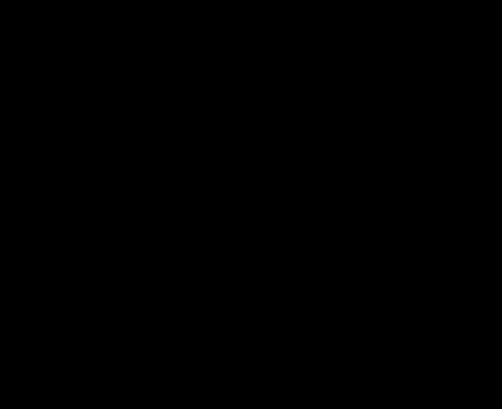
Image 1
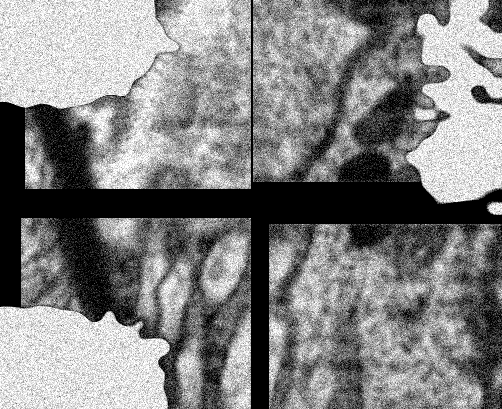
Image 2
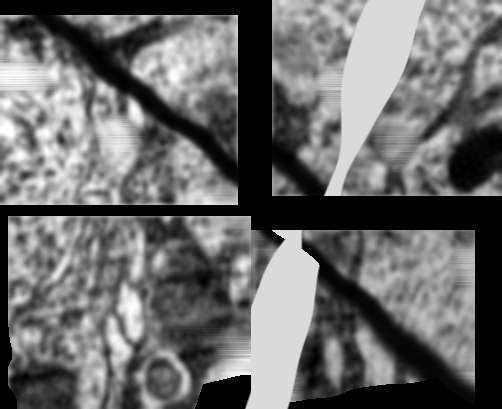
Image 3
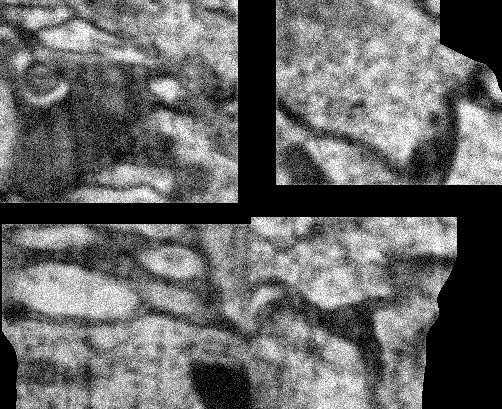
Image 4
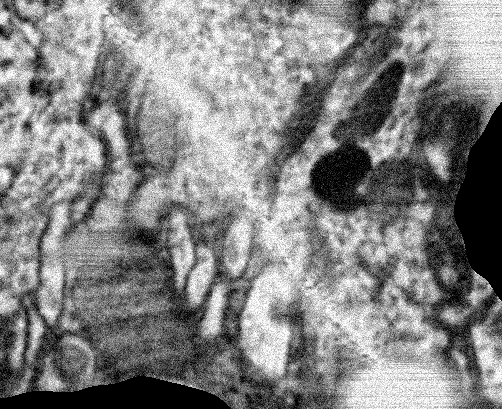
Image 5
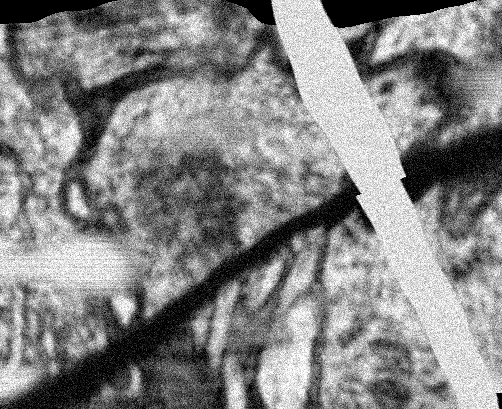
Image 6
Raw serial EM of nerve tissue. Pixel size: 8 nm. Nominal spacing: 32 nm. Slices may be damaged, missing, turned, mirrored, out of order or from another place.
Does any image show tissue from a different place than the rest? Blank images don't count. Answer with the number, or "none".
none

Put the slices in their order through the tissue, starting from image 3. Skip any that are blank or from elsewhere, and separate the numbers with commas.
3, 6, 4, 2, 5

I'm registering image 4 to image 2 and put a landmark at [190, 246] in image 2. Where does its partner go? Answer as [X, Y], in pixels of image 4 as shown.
[196, 233]

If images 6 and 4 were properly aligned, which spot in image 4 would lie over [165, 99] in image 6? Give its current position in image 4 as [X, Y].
[349, 386]

